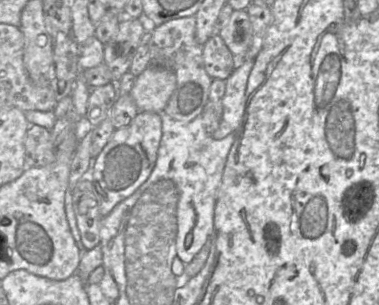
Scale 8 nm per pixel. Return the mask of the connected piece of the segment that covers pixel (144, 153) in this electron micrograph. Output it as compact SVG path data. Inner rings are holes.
M139 112L128 126L116 129L98 156L91 159L89 179L103 217L108 216L120 202L131 196L148 179L157 160L161 138L160 114Z

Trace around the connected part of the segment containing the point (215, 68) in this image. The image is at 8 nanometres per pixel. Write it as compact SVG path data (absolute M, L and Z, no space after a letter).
M212 35L203 44L203 63L212 79L226 80L235 69L236 57L232 55L224 41Z

